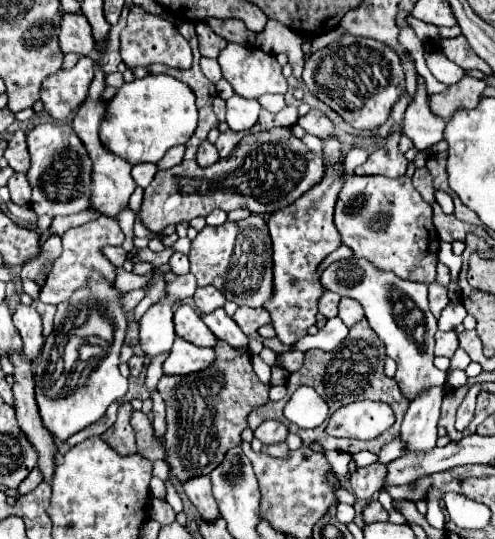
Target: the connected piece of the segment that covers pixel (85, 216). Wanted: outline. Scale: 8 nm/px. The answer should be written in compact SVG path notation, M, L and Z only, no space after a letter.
M88 208L88 210L82 210L82 214L74 214L74 216L68 216L68 218L54 218L50 230L60 236L66 230L70 230L74 226L80 226L80 224L84 224L88 220L94 220L94 218L98 218L98 212L94 212L94 210Z

